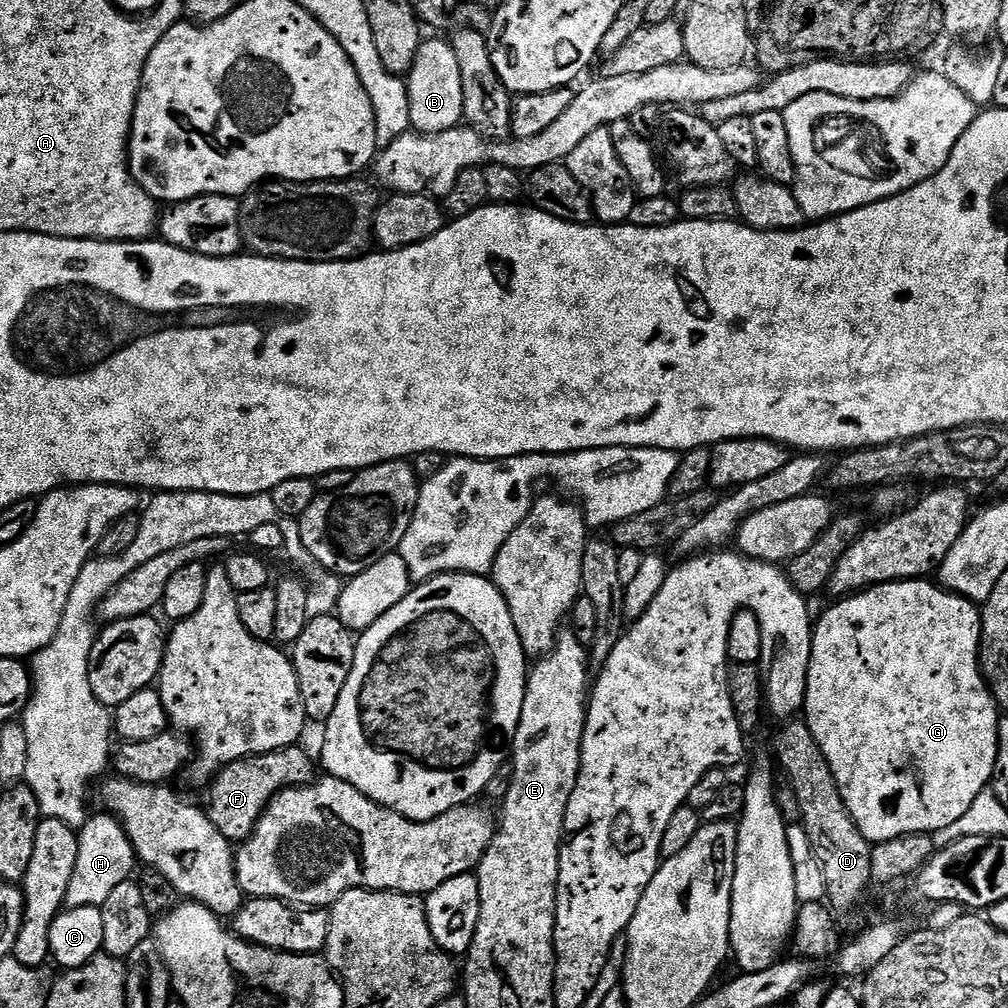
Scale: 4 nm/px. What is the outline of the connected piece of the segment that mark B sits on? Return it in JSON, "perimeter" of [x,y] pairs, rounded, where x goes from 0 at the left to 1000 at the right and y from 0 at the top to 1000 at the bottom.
{"perimeter":[[[443,39],[421,40],[403,75],[408,126],[424,136],[451,128],[461,118],[458,68]]]}

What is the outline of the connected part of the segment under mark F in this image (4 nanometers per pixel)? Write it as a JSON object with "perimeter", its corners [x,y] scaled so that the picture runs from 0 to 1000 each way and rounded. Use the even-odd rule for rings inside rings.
{"perimeter":[[[298,740],[236,754],[225,762],[219,762],[209,775],[210,799],[205,800],[204,807],[223,831],[229,835],[241,835],[250,828],[262,803],[277,786],[301,780],[310,773],[310,754]]]}

